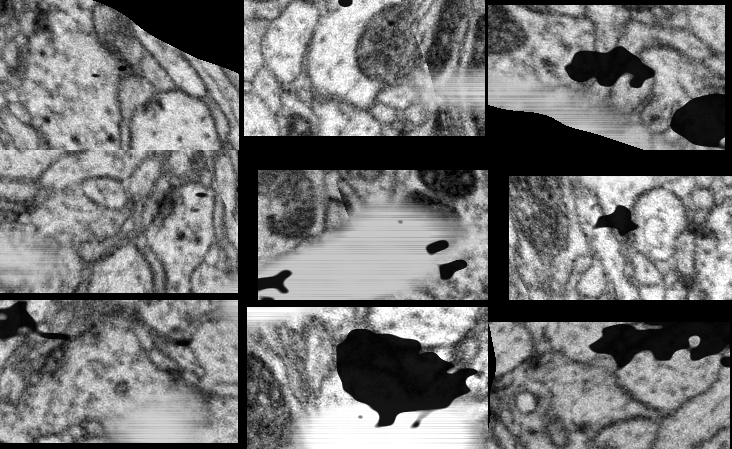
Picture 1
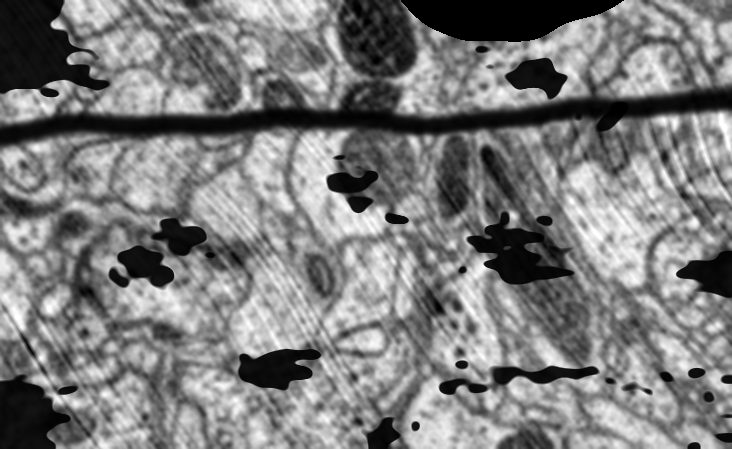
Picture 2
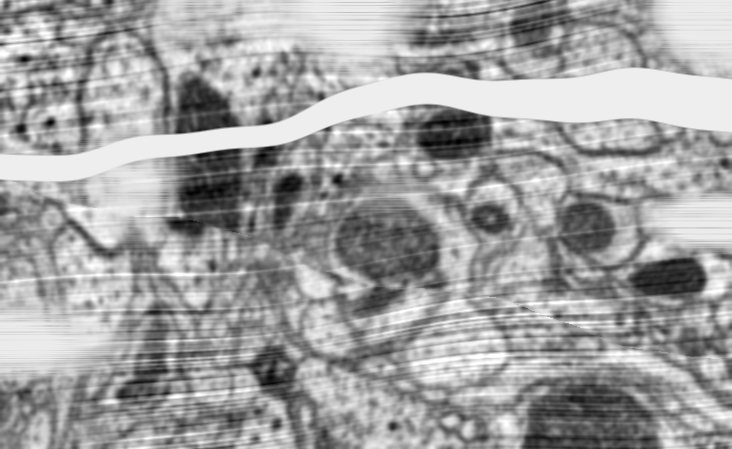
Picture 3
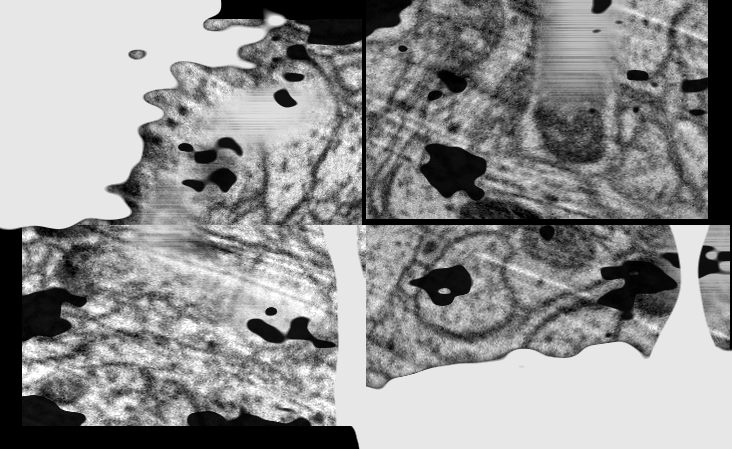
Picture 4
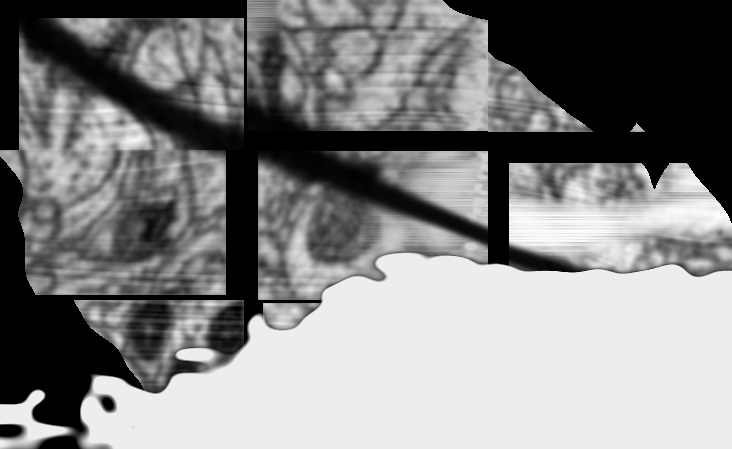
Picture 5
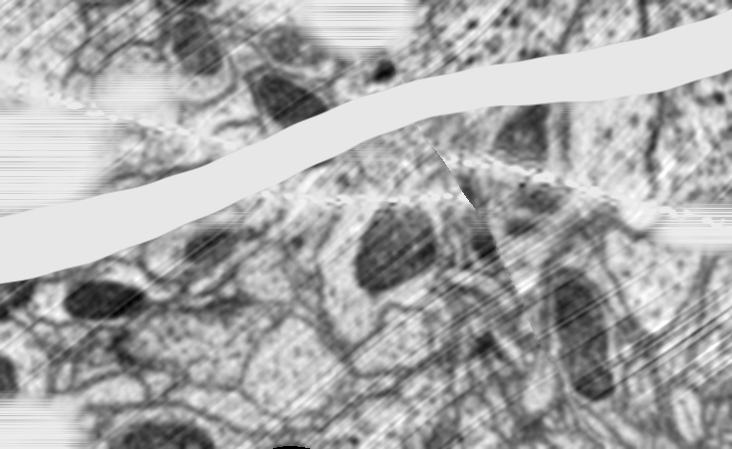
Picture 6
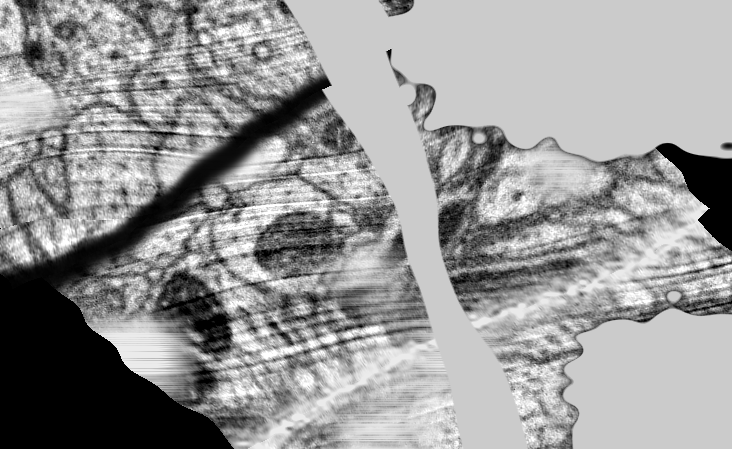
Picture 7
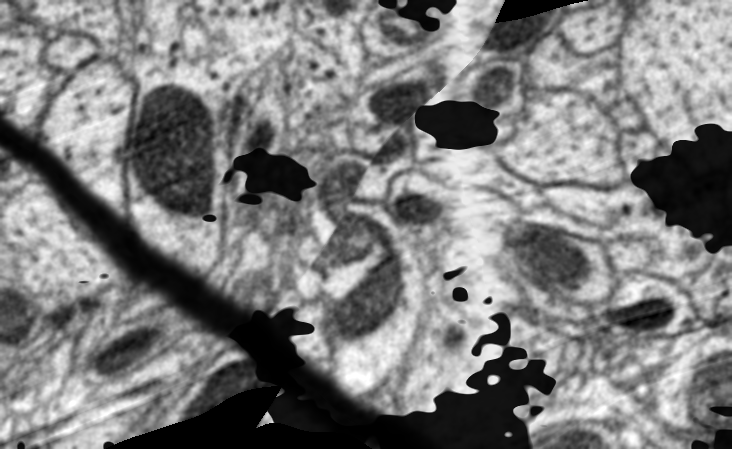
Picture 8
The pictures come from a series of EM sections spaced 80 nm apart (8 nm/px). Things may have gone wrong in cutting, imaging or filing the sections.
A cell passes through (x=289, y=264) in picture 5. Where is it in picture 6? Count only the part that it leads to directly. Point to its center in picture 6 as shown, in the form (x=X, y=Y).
(x=383, y=253)

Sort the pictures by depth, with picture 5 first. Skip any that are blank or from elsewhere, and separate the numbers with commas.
5, 7, 1, 2, 4, 6, 3, 8

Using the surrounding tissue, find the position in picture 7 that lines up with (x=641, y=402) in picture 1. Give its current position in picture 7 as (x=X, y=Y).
(x=133, y=123)

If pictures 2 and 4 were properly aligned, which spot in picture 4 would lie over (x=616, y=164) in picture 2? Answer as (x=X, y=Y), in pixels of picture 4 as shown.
(x=285, y=200)

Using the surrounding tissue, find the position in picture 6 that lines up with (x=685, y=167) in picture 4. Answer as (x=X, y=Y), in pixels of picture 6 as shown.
(x=670, y=408)

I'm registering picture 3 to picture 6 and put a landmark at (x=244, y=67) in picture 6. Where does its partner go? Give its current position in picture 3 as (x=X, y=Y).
(x=485, y=46)

